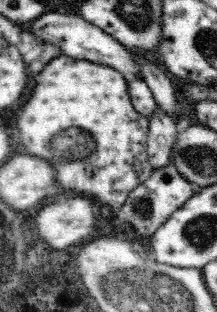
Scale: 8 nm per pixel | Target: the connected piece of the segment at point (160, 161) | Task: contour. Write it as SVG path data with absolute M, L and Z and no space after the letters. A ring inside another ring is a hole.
M157 106L151 108L149 114L148 163L152 169L160 169L171 164L171 151L176 136L178 124L172 117Z

